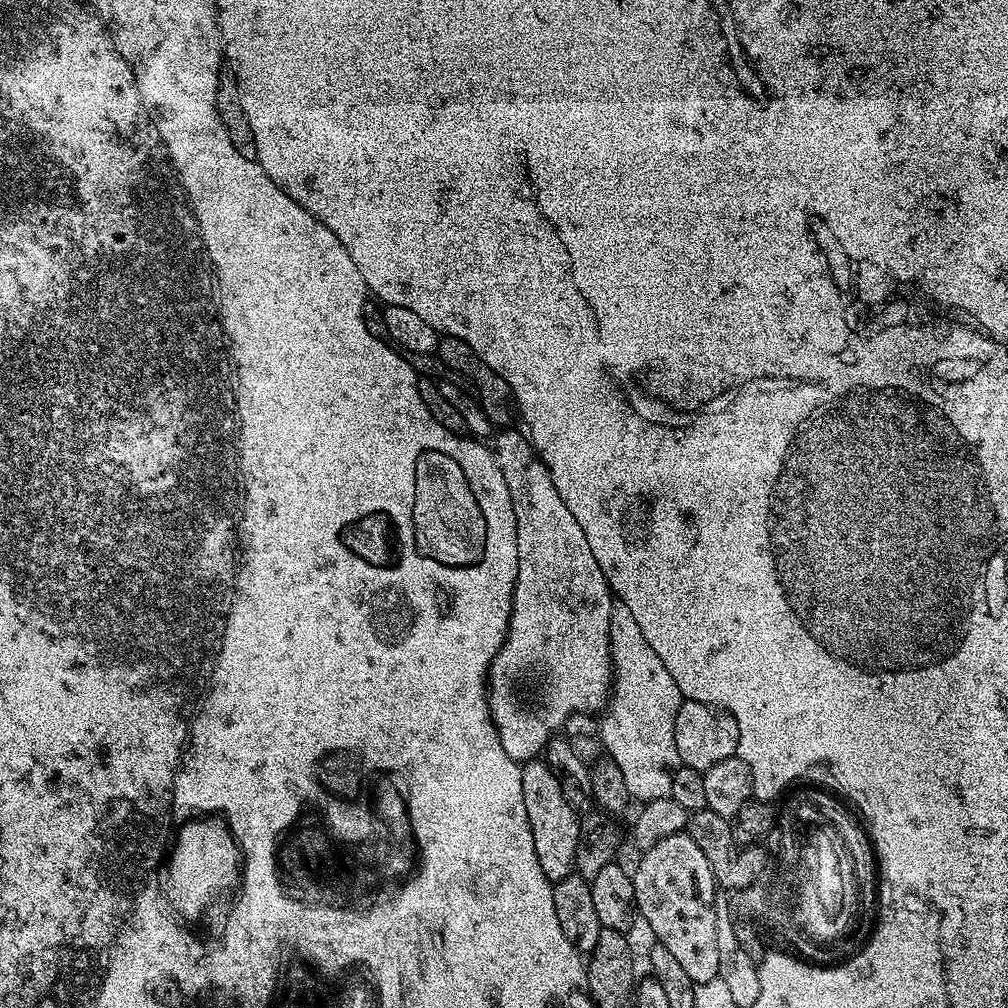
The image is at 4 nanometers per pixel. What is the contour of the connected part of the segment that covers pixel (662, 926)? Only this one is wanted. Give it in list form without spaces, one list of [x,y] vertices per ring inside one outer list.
[[[687,831],[670,834],[670,838],[662,838],[662,842],[654,842],[654,846],[643,849],[640,861],[636,864],[636,872],[631,873],[634,882],[634,898],[639,919],[648,923],[653,932],[655,943],[666,946],[675,961],[686,970],[687,977],[693,985],[705,984],[717,979],[718,951],[717,935],[715,934],[715,900],[716,882],[710,870],[710,862],[706,862],[706,854],[698,847],[698,842],[688,835]]]

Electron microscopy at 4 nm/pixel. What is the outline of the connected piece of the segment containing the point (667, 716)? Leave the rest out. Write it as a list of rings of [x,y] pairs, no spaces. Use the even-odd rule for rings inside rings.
[[[614,610],[610,614],[610,622],[619,628],[618,634],[612,638],[614,683],[610,703],[599,717],[603,751],[607,759],[613,760],[618,770],[622,770],[626,790],[633,801],[666,798],[672,794],[674,774],[682,764],[674,742],[682,697],[674,678],[670,678],[670,670],[662,666],[662,658],[658,658],[650,642],[646,642],[646,634],[638,630],[634,614]],[[632,712],[636,712],[633,720]]]

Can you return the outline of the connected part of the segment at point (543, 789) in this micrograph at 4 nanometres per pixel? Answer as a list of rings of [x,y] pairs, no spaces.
[[[543,759],[527,761],[520,773],[522,802],[526,802],[526,818],[530,822],[530,834],[534,834],[534,851],[538,853],[538,863],[550,881],[573,875],[581,822],[577,809],[566,802],[566,794],[562,794],[562,786],[558,786],[554,770]]]

